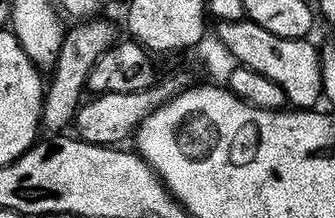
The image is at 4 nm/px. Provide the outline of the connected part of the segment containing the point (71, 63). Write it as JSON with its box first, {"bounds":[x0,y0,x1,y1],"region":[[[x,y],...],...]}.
{"bounds":[42,19,118,134],"region":[[[93,19],[91,22],[78,22],[74,28],[69,27],[64,34],[64,41],[61,49],[58,50],[58,56],[54,67],[51,69],[52,85],[47,85],[44,99],[42,101],[42,124],[47,131],[52,134],[60,134],[65,131],[64,128],[73,123],[76,119],[76,110],[82,103],[80,91],[85,91],[88,75],[98,62],[98,58],[107,48],[111,48],[118,39],[116,28],[108,20]]]}

